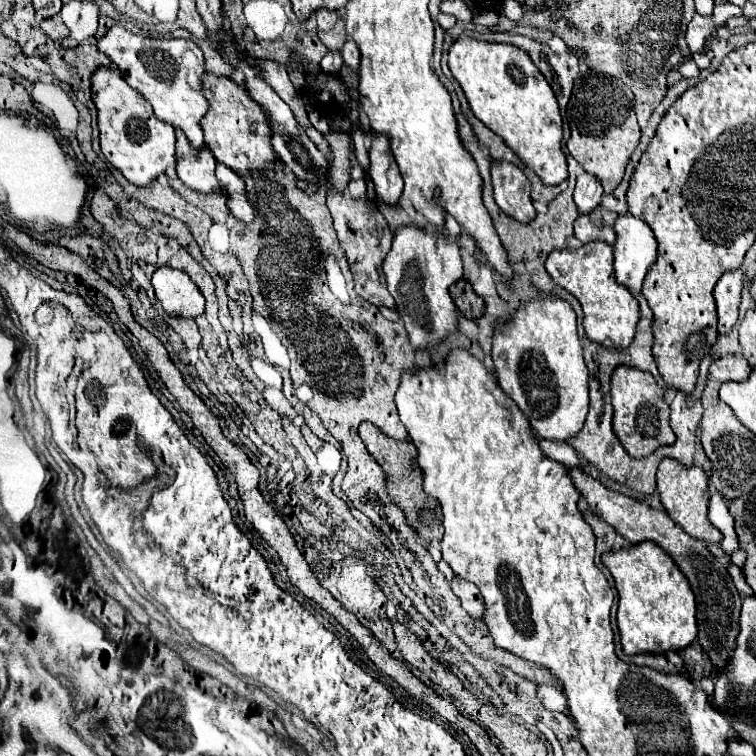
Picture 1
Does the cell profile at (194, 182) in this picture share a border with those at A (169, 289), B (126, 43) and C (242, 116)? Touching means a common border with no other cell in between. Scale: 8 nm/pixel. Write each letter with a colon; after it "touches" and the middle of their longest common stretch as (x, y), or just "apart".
A: apart
B: touches (187, 138)
C: touches (211, 152)

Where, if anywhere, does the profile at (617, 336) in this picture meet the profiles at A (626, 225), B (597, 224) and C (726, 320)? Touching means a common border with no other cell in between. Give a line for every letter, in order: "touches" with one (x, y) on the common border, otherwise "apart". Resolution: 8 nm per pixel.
A: touches (614, 274)
B: touches (599, 240)
C: apart

